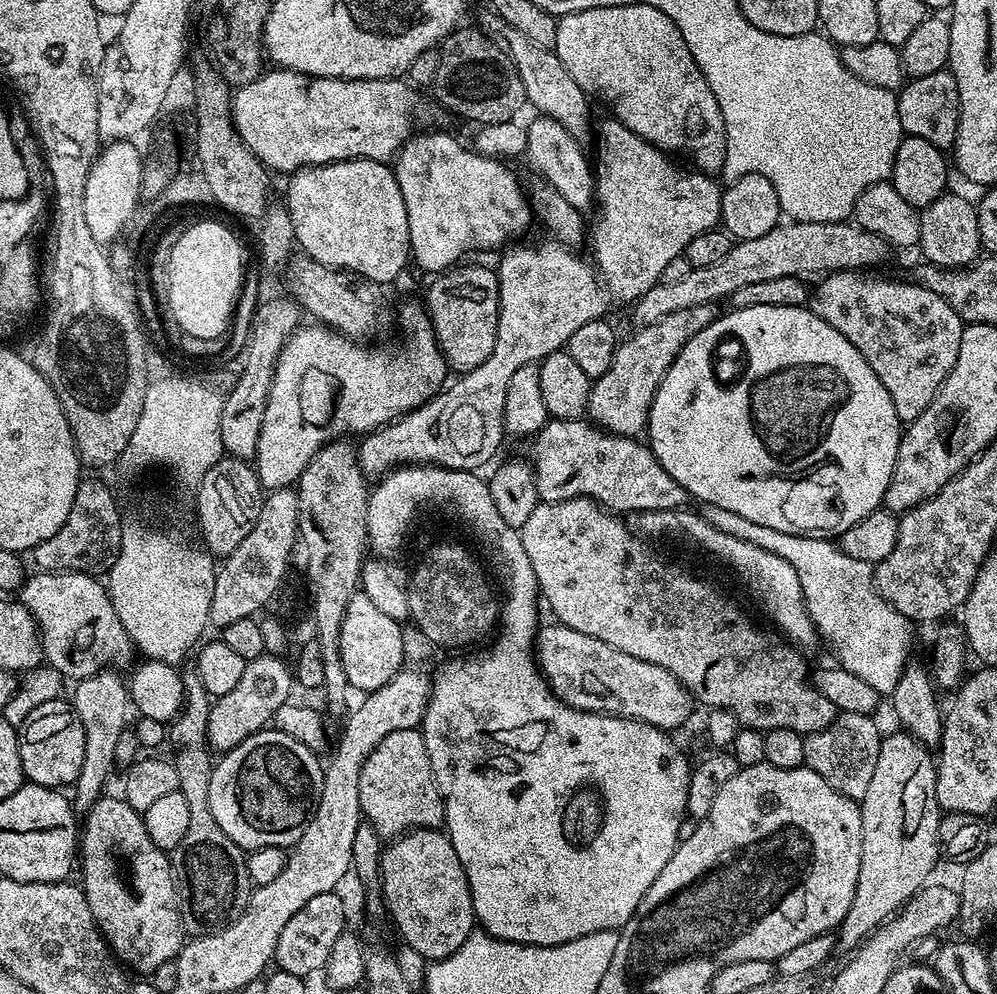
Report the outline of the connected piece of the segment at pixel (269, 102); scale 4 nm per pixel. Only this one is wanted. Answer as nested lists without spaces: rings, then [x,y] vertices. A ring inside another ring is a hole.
[[[291,70],[265,71],[257,80],[241,84],[232,96],[232,124],[265,169],[291,174],[314,164],[339,160],[379,160],[388,162],[411,140],[424,120],[424,100],[419,91],[400,78],[390,80],[343,80],[307,76]]]

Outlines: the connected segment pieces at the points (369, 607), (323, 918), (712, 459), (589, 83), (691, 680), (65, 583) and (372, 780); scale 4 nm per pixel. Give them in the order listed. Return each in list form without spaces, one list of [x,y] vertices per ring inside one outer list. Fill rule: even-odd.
[[[366,595],[352,596],[342,622],[340,657],[342,670],[346,670],[348,683],[355,691],[357,688],[360,694],[367,694],[386,686],[386,682],[397,676],[406,664],[401,621],[386,617]]]
[[[333,890],[326,894],[314,894],[286,926],[282,926],[282,934],[278,934],[278,946],[274,957],[274,964],[281,972],[289,972],[301,978],[308,978],[311,972],[319,973],[326,966],[330,958],[330,950],[334,942],[346,930],[342,895]]]
[[[750,306],[732,308],[725,316],[724,313],[717,315],[716,319],[710,322],[710,326],[698,330],[698,334],[688,339],[686,346],[682,346],[682,350],[674,358],[670,370],[666,370],[652,399],[652,405],[648,407],[646,425],[646,440],[656,455],[657,462],[674,482],[678,482],[678,486],[688,491],[689,497],[700,500],[703,505],[713,504],[733,511],[747,521],[768,526],[770,530],[824,538],[844,532],[854,526],[854,522],[862,522],[866,514],[877,511],[883,505],[886,486],[890,486],[890,478],[894,474],[901,435],[902,422],[894,410],[894,402],[890,402],[890,394],[886,386],[882,386],[878,374],[870,370],[870,362],[866,362],[866,358],[862,358],[855,346],[846,338],[842,338],[838,330],[834,330],[834,326],[815,316],[808,306]],[[726,348],[744,351],[744,373],[741,374],[740,380],[723,388],[716,377],[716,355]]]
[[[629,2],[626,6],[606,6],[566,14],[556,22],[554,51],[562,66],[566,66],[570,78],[578,82],[585,94],[592,98],[601,96],[604,100],[612,100],[611,115],[634,130],[634,134],[665,154],[685,156],[693,169],[705,174],[723,173],[726,134],[722,110],[718,110],[718,98],[714,98],[714,90],[710,90],[702,70],[694,62],[694,54],[690,54],[690,46],[686,46],[678,26],[674,26],[674,22],[662,14],[662,10],[646,2]]]
[[[576,496],[572,500],[563,500],[557,504],[537,503],[534,514],[526,518],[526,522],[520,529],[522,546],[526,546],[526,558],[530,558],[530,566],[534,566],[534,578],[539,595],[548,603],[548,608],[553,612],[555,619],[561,624],[565,624],[570,630],[578,630],[578,634],[590,634],[590,638],[598,638],[606,642],[606,646],[614,646],[622,650],[622,654],[634,654],[634,658],[642,658],[642,662],[654,662],[654,666],[668,668],[670,674],[674,674],[681,682],[687,686],[689,692],[697,701],[705,704],[705,709],[729,708],[745,728],[759,728],[761,732],[769,732],[775,728],[785,728],[811,734],[821,732],[830,722],[834,722],[838,715],[834,702],[821,694],[819,687],[815,683],[808,684],[808,668],[804,665],[804,660],[799,656],[791,643],[783,639],[775,640],[772,636],[767,636],[760,628],[755,628],[718,589],[712,584],[707,584],[704,580],[699,580],[696,576],[691,576],[688,572],[683,572],[676,564],[667,564],[664,560],[659,560],[652,552],[644,549],[643,539],[635,540],[632,532],[623,524],[619,515],[613,514],[606,508],[601,508],[599,504],[590,496]]]
[[[37,571],[35,575],[25,579],[18,600],[36,619],[47,667],[58,670],[66,678],[73,676],[73,681],[79,682],[113,666],[124,670],[128,663],[133,663],[134,645],[130,634],[126,634],[114,610],[107,587],[97,577],[77,572]]]
[[[411,728],[394,730],[394,734],[386,734],[386,738],[382,738],[378,746],[374,746],[374,750],[362,766],[358,794],[363,819],[372,824],[376,833],[382,838],[395,838],[418,828],[439,829],[444,822],[444,799],[440,797],[436,775],[430,766],[430,754],[426,754],[423,731]]]

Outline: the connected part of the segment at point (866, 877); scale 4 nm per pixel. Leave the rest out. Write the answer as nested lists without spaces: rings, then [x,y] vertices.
[[[896,730],[893,736],[885,735],[880,742],[880,753],[878,754],[878,766],[874,766],[874,774],[870,778],[870,786],[866,786],[866,794],[863,800],[859,801],[860,813],[862,814],[862,858],[858,866],[858,886],[854,890],[854,902],[850,902],[850,910],[846,910],[846,918],[838,929],[838,944],[841,949],[854,950],[860,946],[881,924],[892,919],[904,903],[911,898],[915,892],[920,891],[929,883],[932,871],[936,868],[936,859],[941,859],[942,853],[940,851],[940,843],[938,842],[938,826],[940,825],[940,818],[942,809],[938,798],[936,797],[936,765],[937,761],[934,759],[927,747],[921,744],[920,741],[915,740],[913,736],[909,736],[903,730]]]

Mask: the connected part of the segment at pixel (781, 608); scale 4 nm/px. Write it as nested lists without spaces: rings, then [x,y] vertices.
[[[688,511],[639,513],[640,528],[645,532],[643,535],[648,537],[660,536],[663,532],[681,532],[682,535],[689,536],[698,547],[705,548],[710,555],[717,556],[722,563],[732,567],[733,574],[752,591],[753,598],[764,607],[765,614],[785,632],[783,635],[793,645],[804,649],[818,640],[816,627],[812,625],[812,619],[806,610],[802,582],[798,582],[798,574],[794,574],[794,568],[790,562],[767,550],[762,550],[759,546],[754,546],[752,542],[724,534],[721,530],[710,526],[710,522],[704,521],[695,511]]]

